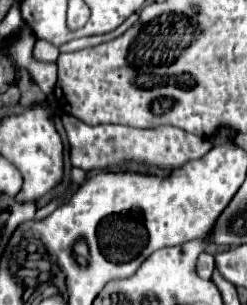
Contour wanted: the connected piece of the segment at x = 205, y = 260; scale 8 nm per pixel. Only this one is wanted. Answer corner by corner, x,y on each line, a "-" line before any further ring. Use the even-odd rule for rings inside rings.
202,253
197,261
197,274
204,279
211,279
215,267
214,256

